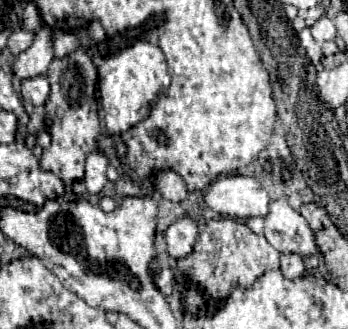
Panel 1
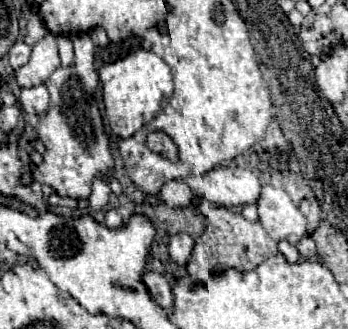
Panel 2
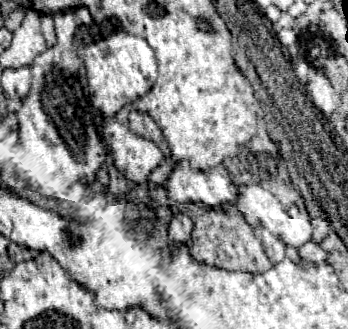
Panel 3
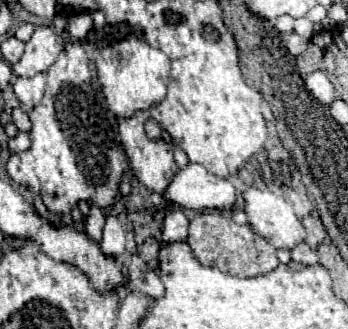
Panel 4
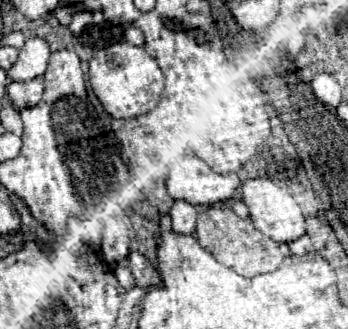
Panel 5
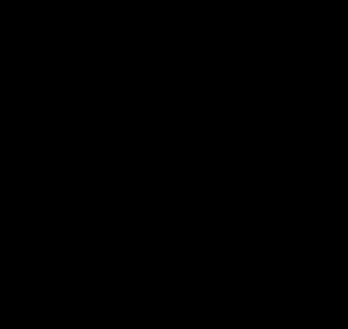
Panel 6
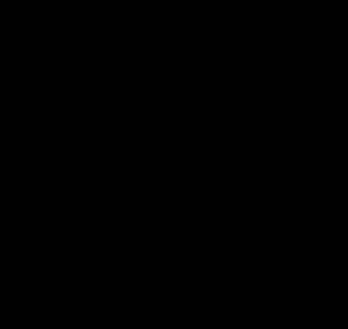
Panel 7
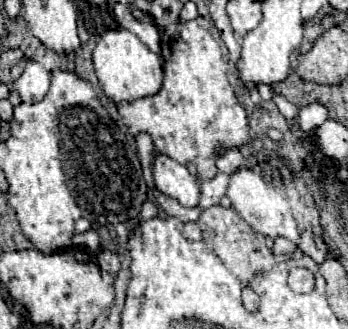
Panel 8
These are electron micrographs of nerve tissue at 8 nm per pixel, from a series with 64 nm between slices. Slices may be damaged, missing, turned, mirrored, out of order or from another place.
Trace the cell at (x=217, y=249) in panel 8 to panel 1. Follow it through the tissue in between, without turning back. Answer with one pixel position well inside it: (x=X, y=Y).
(x=227, y=254)

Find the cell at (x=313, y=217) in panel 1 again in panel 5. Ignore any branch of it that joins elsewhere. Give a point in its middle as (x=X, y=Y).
(x=318, y=229)

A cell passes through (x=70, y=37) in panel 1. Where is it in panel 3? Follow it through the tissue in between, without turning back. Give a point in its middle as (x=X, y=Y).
(x=47, y=22)

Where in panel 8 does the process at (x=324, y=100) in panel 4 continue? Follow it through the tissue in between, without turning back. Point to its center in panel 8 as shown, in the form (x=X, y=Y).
(x=314, y=116)

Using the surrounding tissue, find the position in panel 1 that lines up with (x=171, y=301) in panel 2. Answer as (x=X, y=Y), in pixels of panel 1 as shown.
(x=168, y=291)

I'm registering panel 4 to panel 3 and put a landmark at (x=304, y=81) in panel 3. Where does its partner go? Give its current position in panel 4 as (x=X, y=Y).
(x=318, y=88)

